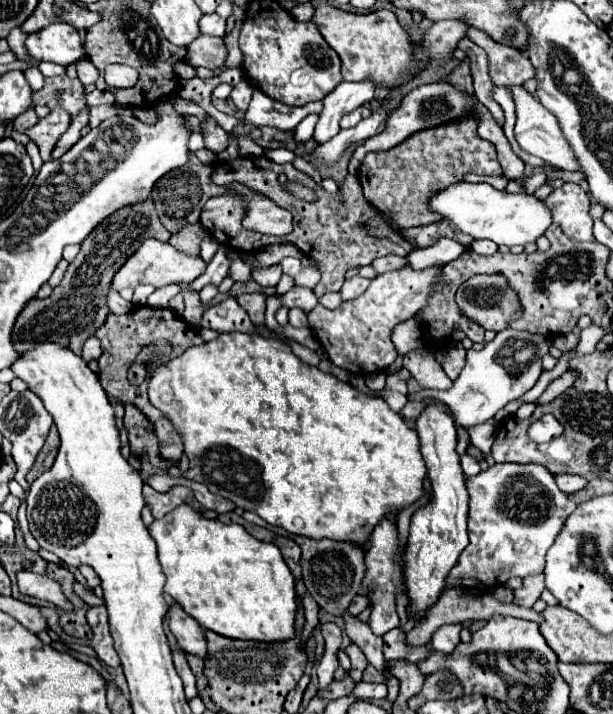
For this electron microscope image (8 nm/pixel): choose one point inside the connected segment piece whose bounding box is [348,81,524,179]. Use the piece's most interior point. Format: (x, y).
(433, 104)

